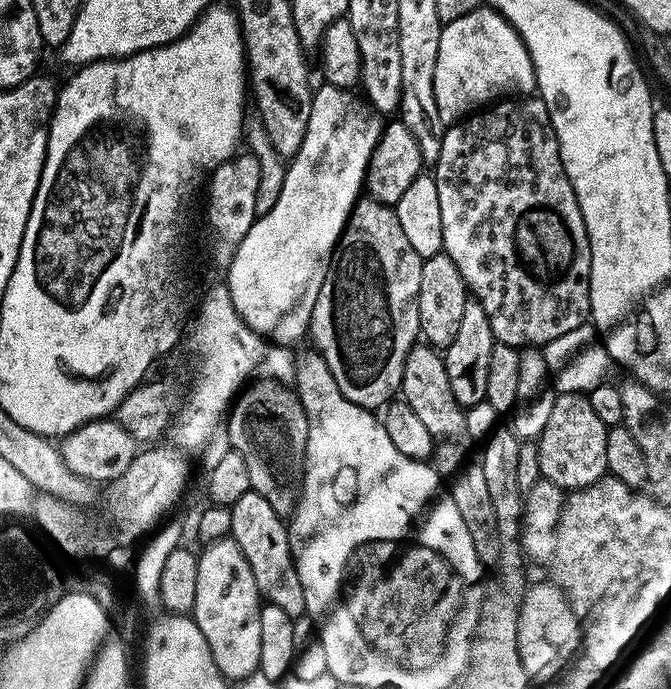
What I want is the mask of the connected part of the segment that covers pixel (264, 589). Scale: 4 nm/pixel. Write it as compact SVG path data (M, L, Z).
M250 490L236 499L230 507L232 510L230 535L234 542L238 542L238 550L242 550L246 562L250 562L250 571L260 591L261 601L265 604L273 604L289 618L301 615L298 582L294 580L294 574L291 573L287 562L287 554L283 550L273 501Z

